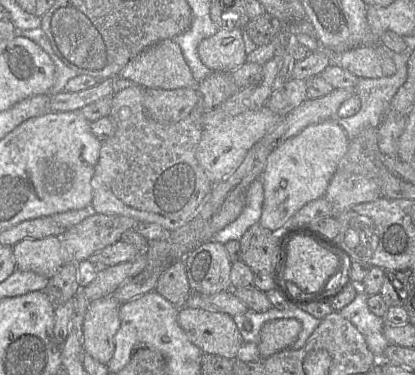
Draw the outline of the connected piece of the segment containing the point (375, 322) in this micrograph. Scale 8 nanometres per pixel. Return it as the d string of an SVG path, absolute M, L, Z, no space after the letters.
M359 287L354 300L342 308L339 313L349 320L363 335L368 348L378 359L389 345L384 337L385 319L373 314L367 305L368 295Z

